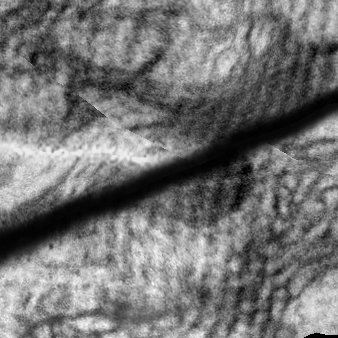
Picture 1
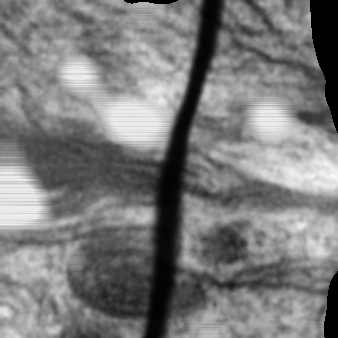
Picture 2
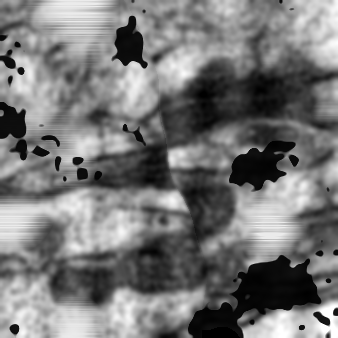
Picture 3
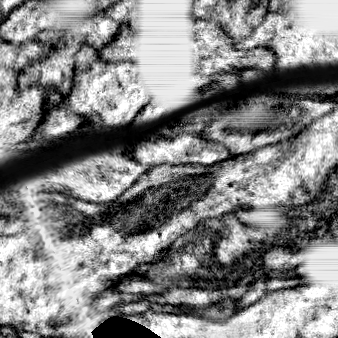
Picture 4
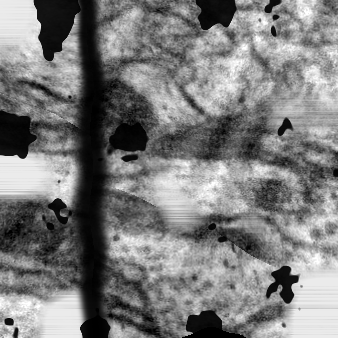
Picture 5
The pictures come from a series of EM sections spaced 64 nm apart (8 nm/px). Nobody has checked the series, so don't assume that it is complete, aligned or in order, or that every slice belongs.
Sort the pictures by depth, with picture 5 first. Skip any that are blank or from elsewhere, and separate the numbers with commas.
5, 4, 3, 2, 1

